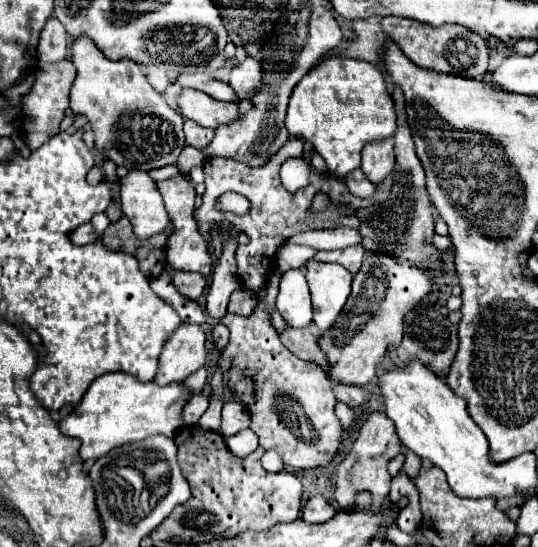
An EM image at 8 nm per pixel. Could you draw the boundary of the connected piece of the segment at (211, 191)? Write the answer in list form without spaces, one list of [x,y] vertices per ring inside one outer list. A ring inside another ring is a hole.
[[[290,139],[282,151],[274,153],[266,165],[262,167],[248,167],[240,161],[234,159],[224,159],[224,157],[212,157],[206,159],[204,163],[204,175],[206,175],[206,193],[202,195],[204,203],[198,209],[198,223],[212,223],[212,221],[222,221],[228,219],[230,223],[234,223],[236,227],[240,227],[252,241],[248,245],[238,245],[238,253],[236,253],[236,261],[238,261],[238,275],[240,275],[240,283],[244,289],[250,289],[254,293],[258,293],[264,285],[266,285],[266,271],[262,267],[262,259],[268,257],[270,263],[274,265],[276,261],[276,251],[284,245],[284,241],[288,237],[292,237],[294,233],[302,233],[308,229],[332,229],[338,225],[348,225],[348,227],[358,227],[358,217],[354,213],[344,215],[340,213],[334,205],[350,205],[352,209],[360,209],[368,203],[372,203],[372,199],[362,199],[356,197],[348,191],[348,187],[344,183],[340,183],[336,177],[332,175],[320,175],[320,173],[312,173],[310,179],[310,201],[302,191],[296,193],[288,193],[280,181],[280,167],[286,159],[292,157],[300,157],[304,149],[304,143],[300,139]],[[226,191],[234,191],[244,195],[250,201],[250,211],[248,215],[228,215],[222,213],[218,209],[214,209],[216,199],[226,193]],[[316,193],[326,193],[330,197],[330,207],[318,213],[310,213],[310,205]]]

